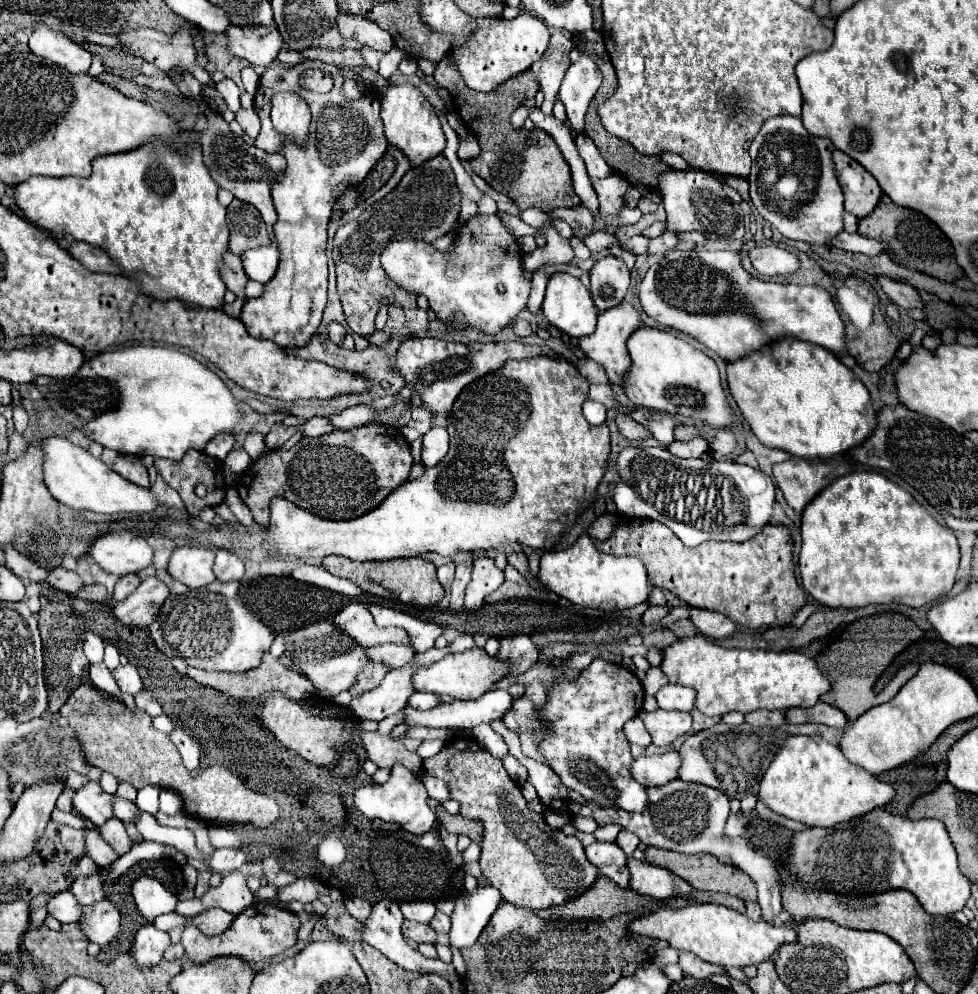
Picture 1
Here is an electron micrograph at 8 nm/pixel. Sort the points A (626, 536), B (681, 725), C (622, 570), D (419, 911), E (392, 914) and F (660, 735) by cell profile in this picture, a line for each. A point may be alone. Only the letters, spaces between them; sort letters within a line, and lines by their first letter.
A
B F
C
D
E

